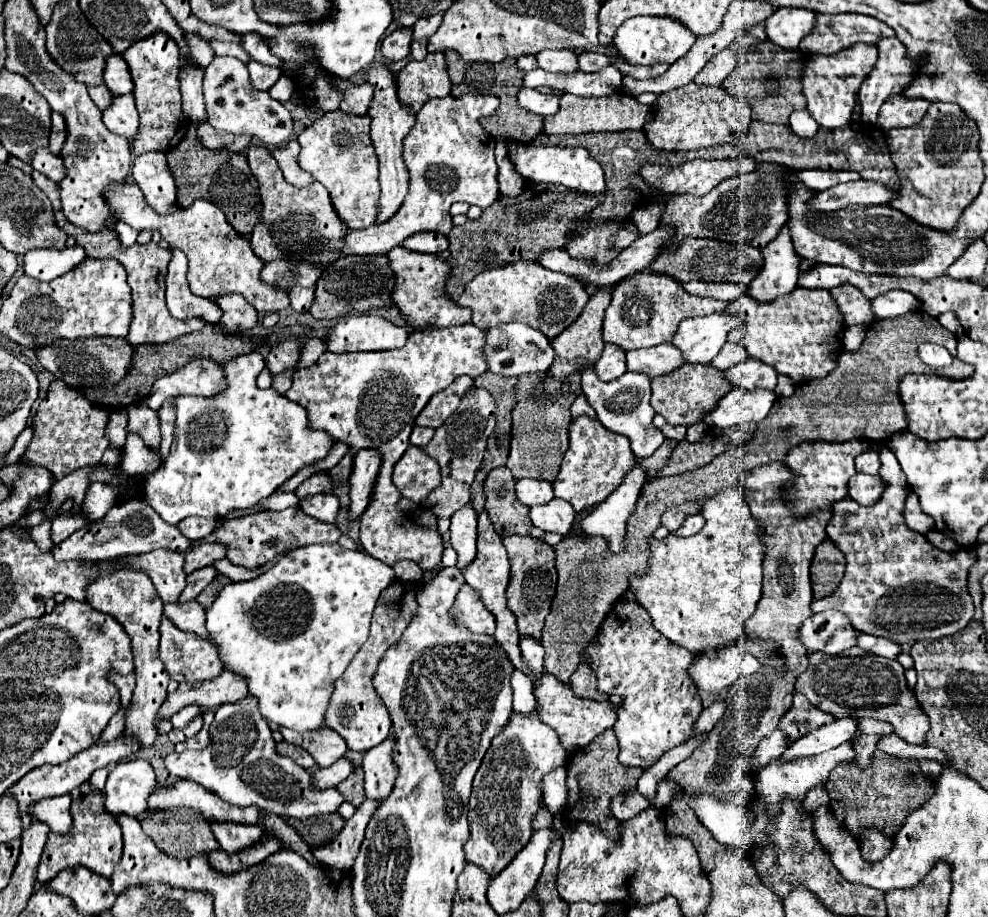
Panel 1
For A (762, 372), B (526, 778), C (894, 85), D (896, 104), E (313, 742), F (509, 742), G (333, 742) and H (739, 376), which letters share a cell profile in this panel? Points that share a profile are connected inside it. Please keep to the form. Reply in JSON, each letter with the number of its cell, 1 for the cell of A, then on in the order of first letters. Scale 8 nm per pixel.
{"A":1,"B":2,"C":3,"D":4,"E":5,"F":2,"G":5,"H":1}

